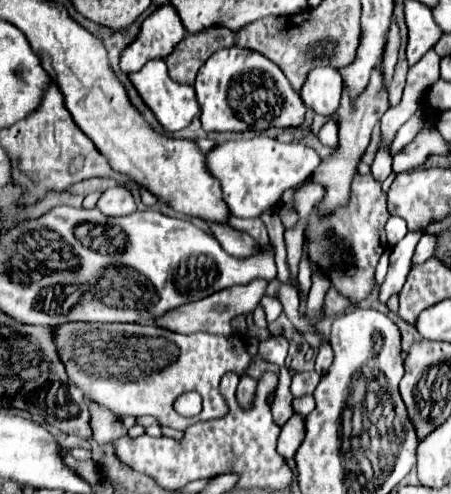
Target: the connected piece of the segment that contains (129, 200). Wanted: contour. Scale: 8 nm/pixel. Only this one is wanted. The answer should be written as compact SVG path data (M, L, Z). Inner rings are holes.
M115 186L109 188L101 194L101 198L97 200L97 208L105 214L105 216L127 216L131 212L137 210L133 194L125 188L125 186Z

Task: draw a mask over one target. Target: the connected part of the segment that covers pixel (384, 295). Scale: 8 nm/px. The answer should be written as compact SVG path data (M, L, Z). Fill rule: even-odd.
M421 232L419 234L407 234L393 250L391 250L391 256L389 256L389 272L387 272L387 278L385 282L379 286L379 302L381 304L387 304L387 300L401 292L403 284L405 284L405 278L409 274L409 268L411 268L411 256L415 252L415 246L421 238Z

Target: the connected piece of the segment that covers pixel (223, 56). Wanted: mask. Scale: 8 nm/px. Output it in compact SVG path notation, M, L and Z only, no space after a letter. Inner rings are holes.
M225 48L215 52L199 70L195 92L201 106L205 132L243 132L267 128L299 128L307 106L295 92L277 64L259 52L245 48Z

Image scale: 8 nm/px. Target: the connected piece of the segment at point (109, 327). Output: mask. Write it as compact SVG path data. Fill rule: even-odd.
M73 322L55 328L55 338L67 374L89 400L107 406L119 416L155 416L161 426L177 430L201 420L223 418L229 408L219 394L221 376L225 372L247 374L253 362L247 352L247 338L241 334L177 334L157 326ZM183 392L197 392L203 398L201 414L183 418L175 412L173 402Z

